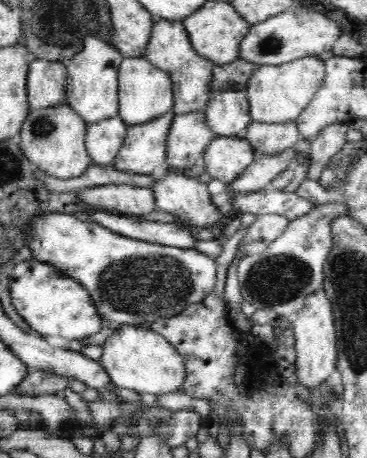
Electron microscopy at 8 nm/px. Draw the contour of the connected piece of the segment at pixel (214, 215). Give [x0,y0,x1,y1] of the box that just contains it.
[151,170,222,226]

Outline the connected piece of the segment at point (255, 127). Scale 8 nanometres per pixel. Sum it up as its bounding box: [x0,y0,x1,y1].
[242,120,299,156]

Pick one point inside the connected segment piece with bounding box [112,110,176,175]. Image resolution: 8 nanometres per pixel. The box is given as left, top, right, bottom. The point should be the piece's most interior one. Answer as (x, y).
(144, 149)

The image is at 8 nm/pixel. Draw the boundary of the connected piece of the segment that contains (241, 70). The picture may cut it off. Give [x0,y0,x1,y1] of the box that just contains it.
[210,58,257,96]

